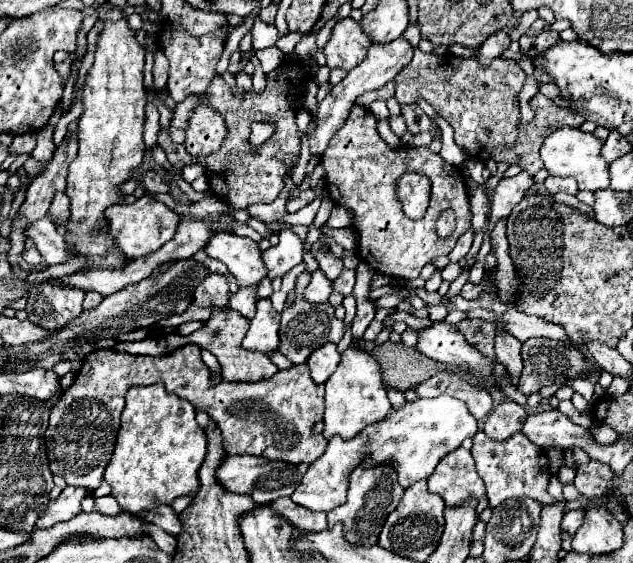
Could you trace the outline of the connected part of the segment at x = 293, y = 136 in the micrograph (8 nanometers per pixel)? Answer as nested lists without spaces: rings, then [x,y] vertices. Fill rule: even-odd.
[[[284,62],[276,70],[266,74],[264,92],[236,92],[222,80],[214,78],[208,88],[210,104],[224,116],[228,126],[228,138],[218,152],[200,158],[198,164],[206,168],[210,192],[222,198],[228,210],[248,208],[256,202],[274,202],[284,188],[284,180],[292,176],[292,170],[300,158],[300,130],[296,126],[296,112],[300,108],[300,98],[308,90],[312,78],[308,64]],[[254,122],[272,122],[276,126],[274,134],[260,146],[250,144],[252,124]]]

